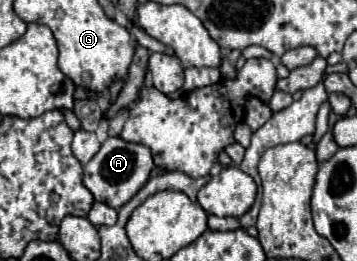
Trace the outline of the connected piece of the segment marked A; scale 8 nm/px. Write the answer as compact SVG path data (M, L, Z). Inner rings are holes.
M108 137L102 143L100 151L84 165L84 185L94 195L96 201L118 209L140 191L140 187L148 181L152 169L154 169L152 153L144 145L128 143L120 137Z

